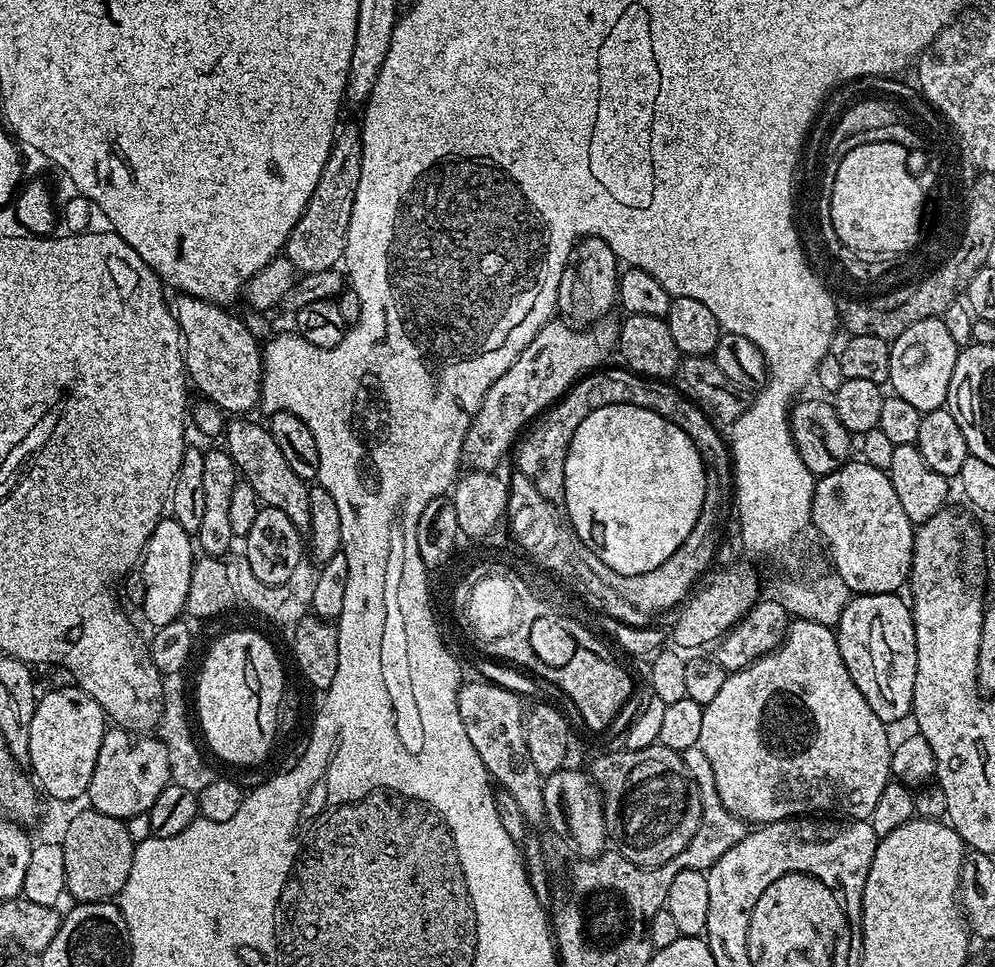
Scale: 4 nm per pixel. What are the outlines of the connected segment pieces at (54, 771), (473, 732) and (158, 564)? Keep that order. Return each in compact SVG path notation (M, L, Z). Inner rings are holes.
M78 687L58 689L46 692L39 697L34 710L34 722L30 722L30 754L28 764L35 783L45 793L49 792L56 800L76 800L85 795L90 786L90 778L94 778L94 762L98 762L98 750L102 746L102 738L106 731L104 711Z
M480 680L473 684L461 683L456 701L458 714L462 714L462 726L474 750L478 750L478 758L482 758L482 766L486 766L489 777L501 789L510 792L529 825L534 826L539 820L541 823L545 819L542 798L544 781L534 762L530 762L530 750L526 746L524 733L526 707L523 702L510 689L500 684L483 684Z
M171 518L160 519L150 534L142 557L142 571L146 582L143 610L155 628L166 626L185 615L186 593L190 591L190 574L194 563L192 548L194 552L193 537Z

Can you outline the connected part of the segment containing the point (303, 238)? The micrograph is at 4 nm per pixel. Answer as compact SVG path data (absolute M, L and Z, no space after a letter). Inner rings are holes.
M341 123L336 130L326 166L322 166L322 175L306 210L298 218L294 230L290 230L284 243L283 255L288 257L297 273L317 272L337 267L344 259L344 247L350 226L350 214L354 210L354 194L358 190L358 178L362 178L362 138L360 124Z

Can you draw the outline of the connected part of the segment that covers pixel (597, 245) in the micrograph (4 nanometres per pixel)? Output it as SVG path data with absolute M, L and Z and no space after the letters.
M581 236L576 241L575 246L570 250L570 254L566 258L566 266L562 270L562 282L558 282L558 290L556 291L556 312L567 323L573 326L591 326L597 320L603 320L609 315L608 312L617 303L616 282L618 279L618 261L614 250L610 250L610 246L602 238L597 236Z

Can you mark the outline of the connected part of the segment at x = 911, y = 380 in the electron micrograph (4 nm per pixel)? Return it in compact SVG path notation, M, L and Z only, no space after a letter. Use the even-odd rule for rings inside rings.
M931 316L925 320L916 320L910 330L902 330L899 338L891 341L888 375L891 391L906 398L906 402L910 402L910 406L922 414L945 407L957 351L958 346L954 338L950 338L943 319Z

